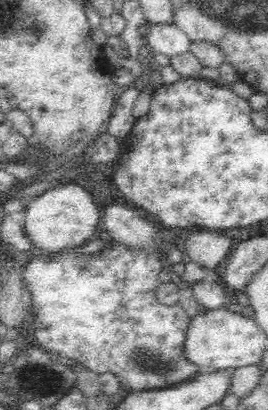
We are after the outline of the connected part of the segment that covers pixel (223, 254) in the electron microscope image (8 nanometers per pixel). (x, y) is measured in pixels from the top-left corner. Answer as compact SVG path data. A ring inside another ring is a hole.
M194 231L182 246L186 260L200 265L208 277L218 278L216 271L232 253L232 238L210 231Z

